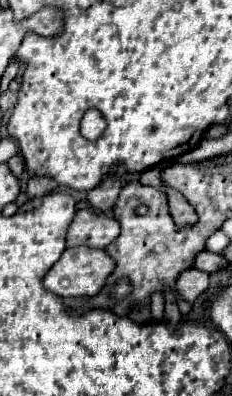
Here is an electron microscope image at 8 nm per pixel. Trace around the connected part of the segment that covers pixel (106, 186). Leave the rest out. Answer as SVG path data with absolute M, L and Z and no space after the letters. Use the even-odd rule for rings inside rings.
M107 176L99 186L95 186L95 190L89 190L89 202L99 212L111 212L121 189L119 176Z

